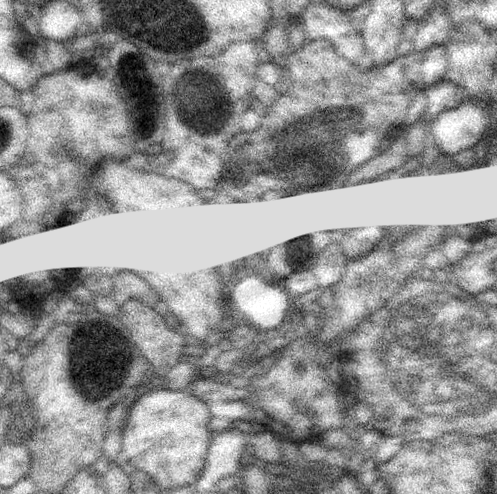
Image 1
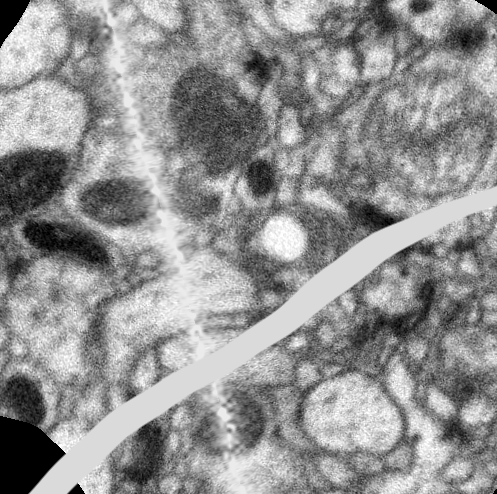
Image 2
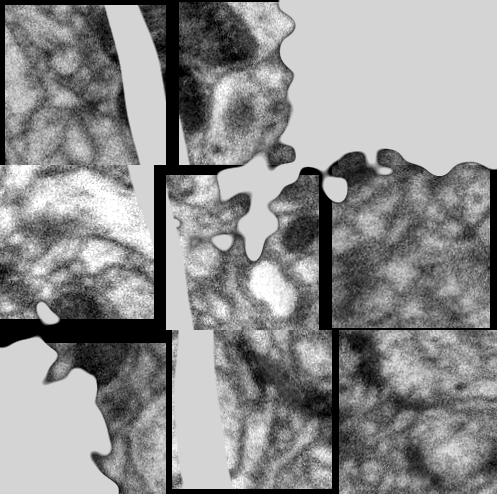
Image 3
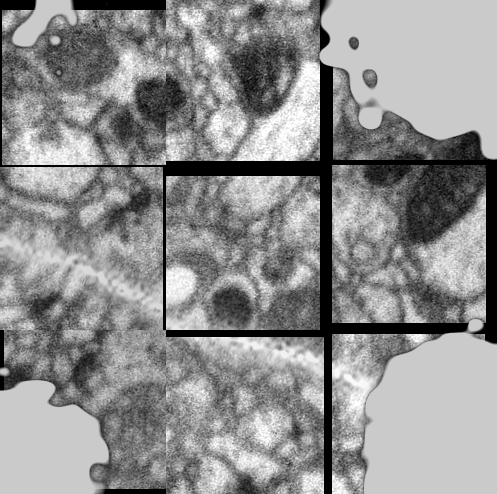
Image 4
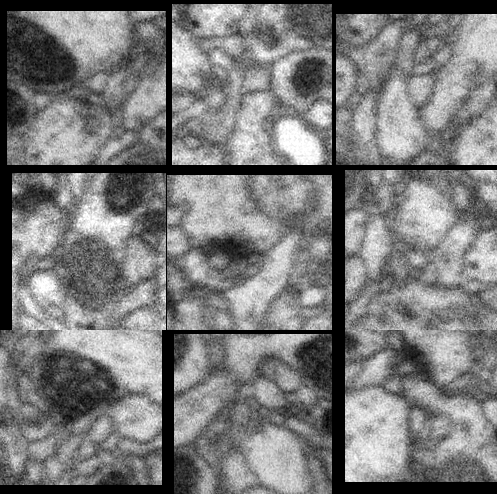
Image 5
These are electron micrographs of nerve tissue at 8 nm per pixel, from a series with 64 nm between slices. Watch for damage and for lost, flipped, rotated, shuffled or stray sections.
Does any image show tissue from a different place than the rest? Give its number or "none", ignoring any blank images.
none

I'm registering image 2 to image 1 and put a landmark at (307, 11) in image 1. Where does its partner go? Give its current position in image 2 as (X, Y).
(98, 58)

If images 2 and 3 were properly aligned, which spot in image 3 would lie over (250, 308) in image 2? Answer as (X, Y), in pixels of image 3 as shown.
(198, 287)

